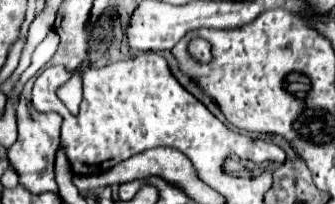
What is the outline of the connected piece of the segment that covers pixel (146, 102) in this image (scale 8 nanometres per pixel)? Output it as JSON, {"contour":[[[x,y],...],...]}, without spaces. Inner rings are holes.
{"contour":[[[143,53],[135,59],[111,63],[103,69],[83,67],[68,71],[64,66],[45,69],[36,79],[32,102],[39,112],[54,110],[61,115],[61,149],[65,151],[73,173],[100,174],[109,167],[154,147],[175,147],[193,163],[201,180],[207,171],[221,169],[221,161],[209,153],[209,139],[221,139],[221,133],[231,133],[199,99],[195,99],[171,73],[163,55]],[[76,71],[81,73],[83,99],[76,116],[72,116],[57,97],[56,91]],[[167,117],[165,125],[163,119]],[[209,127],[217,127],[209,131]],[[155,129],[153,137],[145,137]]]}

